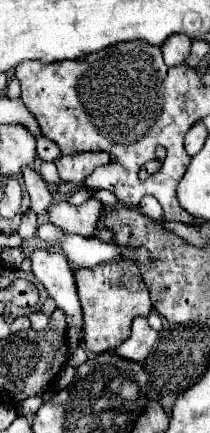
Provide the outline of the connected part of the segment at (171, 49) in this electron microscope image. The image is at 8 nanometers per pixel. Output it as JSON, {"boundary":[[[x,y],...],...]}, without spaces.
{"boundary":[[[176,34],[172,38],[168,38],[162,46],[162,54],[164,54],[164,62],[168,66],[180,66],[186,62],[186,58],[190,56],[190,44],[192,40],[184,34]]]}

